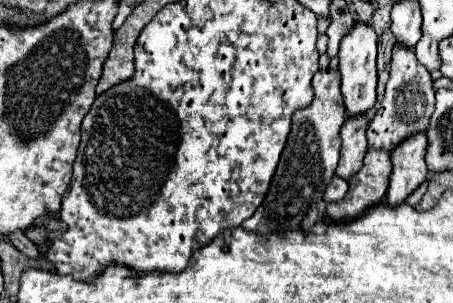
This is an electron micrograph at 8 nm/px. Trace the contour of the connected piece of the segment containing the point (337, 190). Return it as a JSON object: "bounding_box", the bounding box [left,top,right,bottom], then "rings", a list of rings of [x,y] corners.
{"bounding_box":[324,176,348,202],"rings":[[[334,176],[332,182],[328,184],[326,192],[324,192],[324,200],[326,202],[340,202],[346,192],[348,192],[348,182],[340,176]]]}

